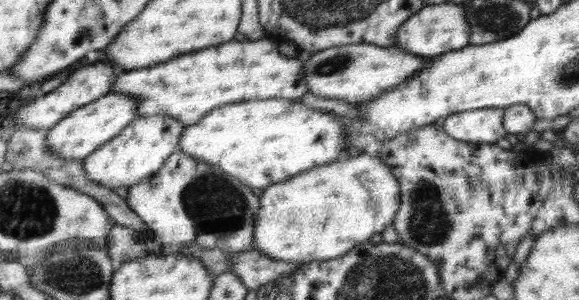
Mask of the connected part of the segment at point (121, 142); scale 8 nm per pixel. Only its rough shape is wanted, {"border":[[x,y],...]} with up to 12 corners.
{"border":[[136,117],[90,156],[86,177],[112,190],[156,173],[184,128]]}

